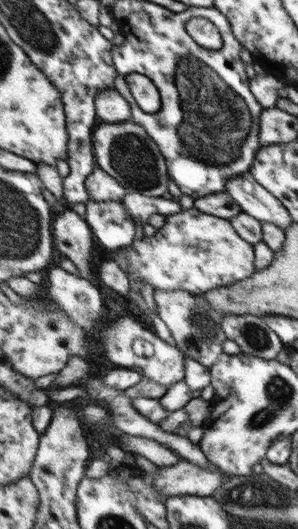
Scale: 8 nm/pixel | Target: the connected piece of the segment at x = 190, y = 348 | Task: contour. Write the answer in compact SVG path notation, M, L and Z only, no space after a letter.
M155 290L153 294L158 316L169 328L174 344L185 357L196 359L209 370L220 359L222 343L227 339L221 327L223 314L218 314L201 294L192 294L185 290Z

